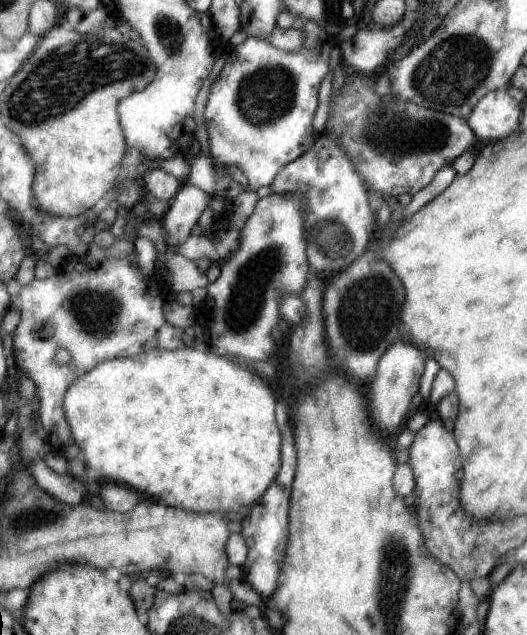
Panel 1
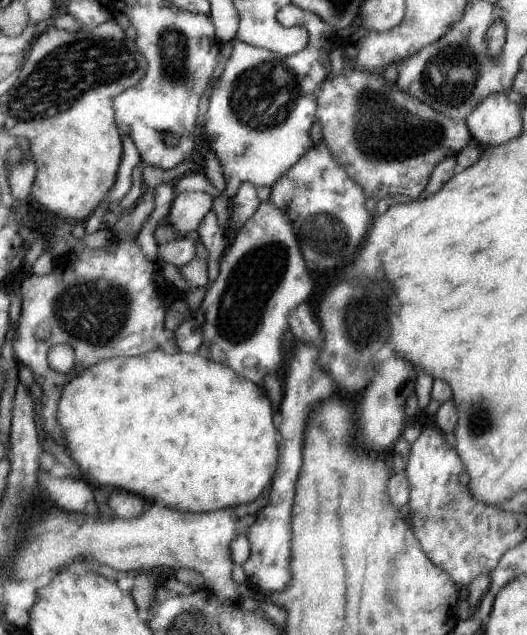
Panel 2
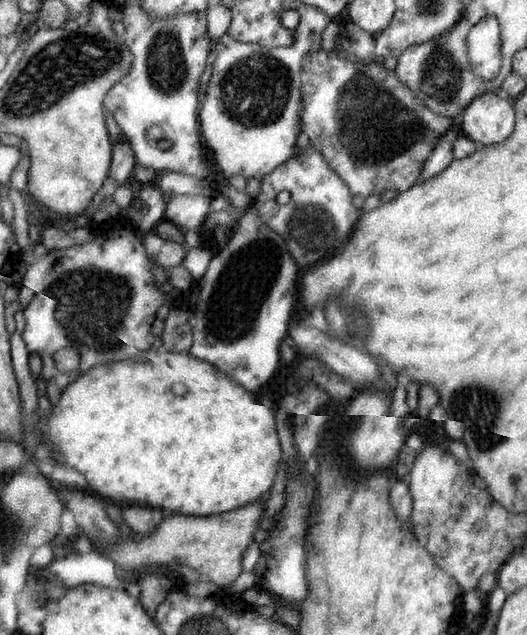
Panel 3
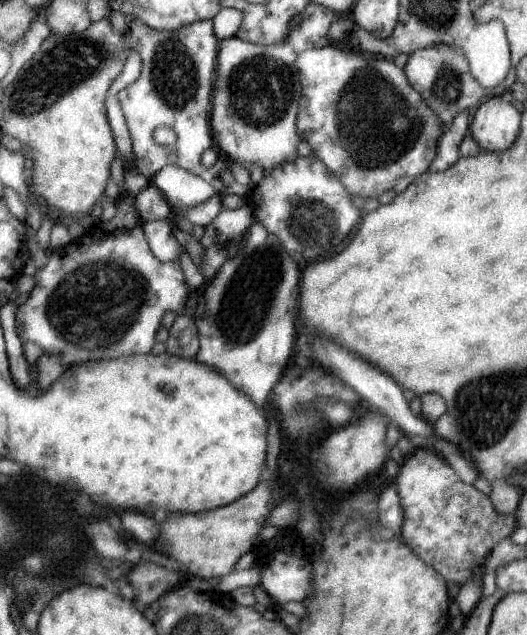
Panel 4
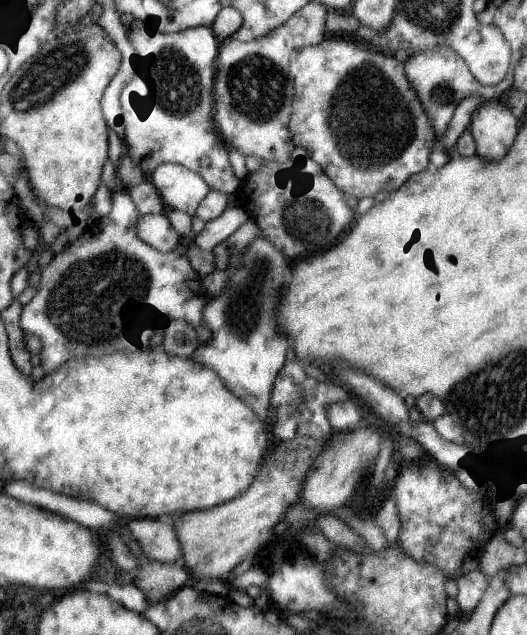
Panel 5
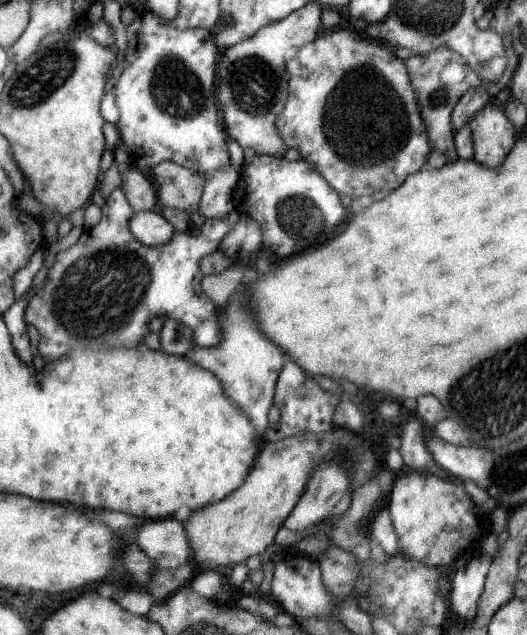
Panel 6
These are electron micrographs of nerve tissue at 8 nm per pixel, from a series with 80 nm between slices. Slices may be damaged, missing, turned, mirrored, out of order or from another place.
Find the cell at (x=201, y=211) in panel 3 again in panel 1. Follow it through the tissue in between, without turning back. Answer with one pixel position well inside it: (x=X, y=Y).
(x=183, y=214)

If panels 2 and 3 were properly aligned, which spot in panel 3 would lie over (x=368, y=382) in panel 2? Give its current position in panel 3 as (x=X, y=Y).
(x=360, y=379)

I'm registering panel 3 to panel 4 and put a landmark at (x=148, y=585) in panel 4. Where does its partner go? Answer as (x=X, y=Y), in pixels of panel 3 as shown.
(x=156, y=588)

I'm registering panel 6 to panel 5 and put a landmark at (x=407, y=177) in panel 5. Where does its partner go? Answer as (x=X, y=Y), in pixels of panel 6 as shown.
(x=407, y=177)

